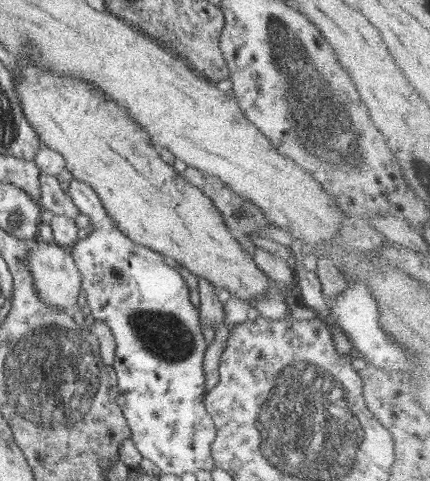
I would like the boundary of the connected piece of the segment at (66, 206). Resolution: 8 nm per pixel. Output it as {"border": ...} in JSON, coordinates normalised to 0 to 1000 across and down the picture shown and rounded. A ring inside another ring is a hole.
{"border":[[[105,360],[93,362],[95,378],[95,424],[98,435],[112,432],[116,439],[133,443],[151,443],[160,453],[177,455],[181,449],[179,430],[142,393],[142,378],[126,364]]]}

